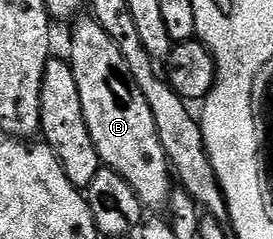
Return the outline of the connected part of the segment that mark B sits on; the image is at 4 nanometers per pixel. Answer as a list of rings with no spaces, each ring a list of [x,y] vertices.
[[[79,16],[73,19],[73,26],[68,61],[72,76],[76,76],[76,88],[80,88],[84,124],[88,124],[98,159],[105,169],[128,180],[132,192],[136,192],[143,207],[165,207],[172,191],[172,167],[160,144],[156,120],[152,120],[152,108],[148,108],[144,92],[140,92],[136,80],[132,80],[132,72],[128,72],[128,64],[124,64],[120,48],[112,44],[112,36],[100,28],[95,18]]]

